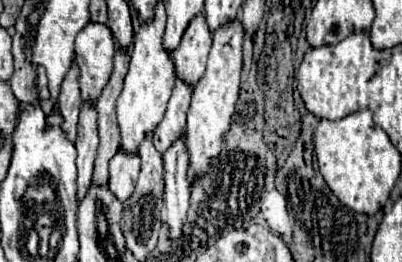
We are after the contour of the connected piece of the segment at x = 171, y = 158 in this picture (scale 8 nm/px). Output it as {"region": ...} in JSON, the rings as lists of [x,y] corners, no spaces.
{"region":[[[181,133],[171,147],[163,153],[165,165],[165,193],[163,193],[163,221],[171,229],[171,239],[179,237],[183,219],[189,207],[189,151],[185,145],[185,133]]]}

